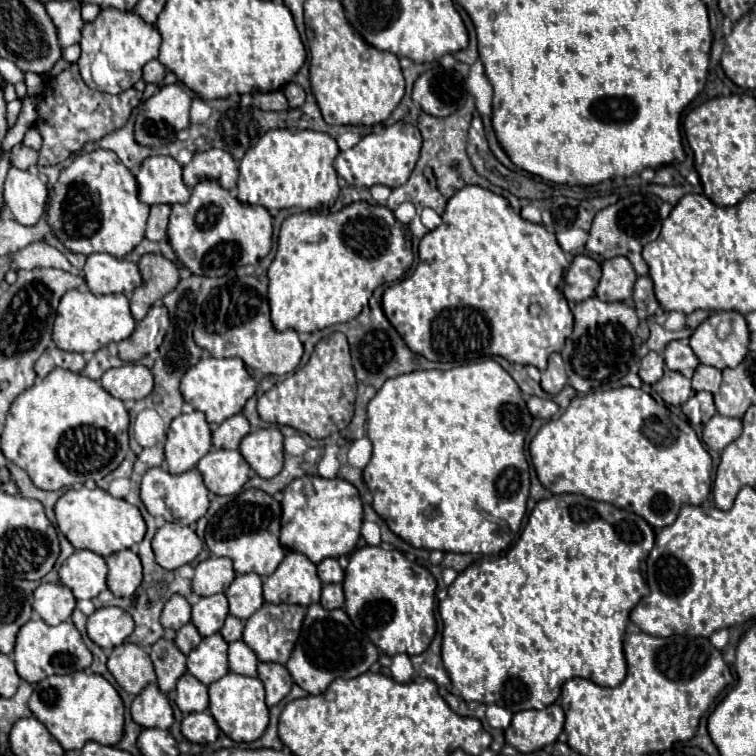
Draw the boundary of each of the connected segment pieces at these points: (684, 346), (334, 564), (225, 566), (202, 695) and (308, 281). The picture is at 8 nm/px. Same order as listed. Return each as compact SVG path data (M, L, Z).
M686 340L670 342L662 356L664 356L664 362L666 362L668 370L676 370L676 372L684 374L686 378L692 378L696 366L700 364L700 360L696 358L696 354L692 352L692 348Z
M326 558L318 564L318 576L324 584L330 584L330 582L336 582L340 584L342 578L344 578L344 570L340 568L338 560L336 558Z
M210 556L208 560L196 566L196 574L192 578L192 590L200 596L212 596L218 592L226 592L236 572L232 568L230 558Z
M186 672L176 684L174 702L184 714L206 710L208 708L208 688L202 682L198 682L190 672Z
M352 202L348 206L344 206L342 210L334 212L334 214L324 214L308 211L298 212L298 214L292 214L288 216L284 222L282 222L282 228L280 228L280 236L278 236L278 252L276 252L276 258L272 260L270 268L268 268L268 302L270 302L270 312L272 312L272 324L278 332L284 332L288 328L296 330L296 332L316 332L316 330L324 330L332 324L340 324L340 322L348 322L352 318L356 318L362 308L368 304L372 292L382 286L382 284L391 284L394 280L400 280L404 278L406 273L411 269L414 256L412 253L412 244L410 244L410 230L406 224L398 222L392 214L392 210L388 210L386 206L380 206L380 204L374 204L370 206L368 202Z

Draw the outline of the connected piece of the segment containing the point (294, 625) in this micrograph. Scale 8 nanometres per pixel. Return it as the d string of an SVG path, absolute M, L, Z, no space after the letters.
M264 602L264 606L246 620L242 640L246 642L246 646L252 648L252 652L258 656L260 662L280 662L280 664L286 664L290 654L292 654L292 650L294 650L294 644L296 644L296 640L300 636L304 614L306 614L304 606Z

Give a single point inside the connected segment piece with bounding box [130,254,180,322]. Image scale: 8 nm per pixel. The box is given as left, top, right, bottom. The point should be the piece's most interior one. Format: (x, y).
(159, 276)

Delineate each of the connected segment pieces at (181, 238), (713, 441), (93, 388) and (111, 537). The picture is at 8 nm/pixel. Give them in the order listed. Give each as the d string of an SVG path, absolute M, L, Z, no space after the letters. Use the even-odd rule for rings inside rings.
M214 180L198 182L192 188L192 196L186 204L174 204L168 224L168 242L174 248L178 260L198 276L218 278L224 276L230 268L240 268L246 264L256 266L272 248L272 216L264 206L250 206L238 202L228 190L220 188Z
M714 414L704 426L702 441L708 448L720 452L740 436L740 430L742 430L742 420Z
M56 368L46 378L36 378L36 384L24 390L10 406L4 432L4 456L28 472L30 480L40 490L60 490L62 486L84 484L86 480L102 480L108 476L128 454L128 412L124 404L110 396L96 380L82 374Z
M86 486L78 490L70 488L56 502L54 514L60 532L68 538L68 542L74 548L88 548L100 556L110 556L114 552L130 548L132 544L138 544L146 532L146 524L142 520L140 510L128 504L126 500L112 498L102 488L94 488L94 490L88 490Z

